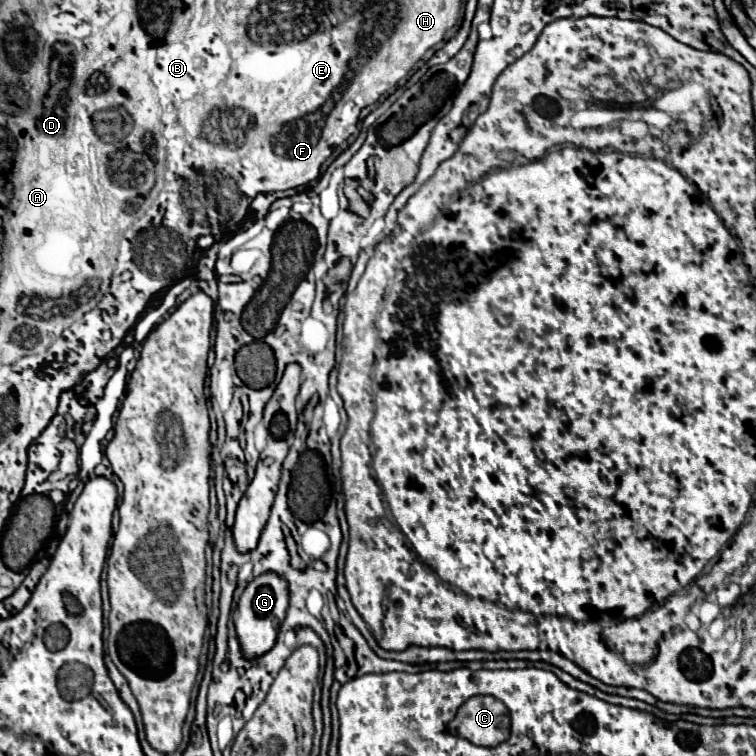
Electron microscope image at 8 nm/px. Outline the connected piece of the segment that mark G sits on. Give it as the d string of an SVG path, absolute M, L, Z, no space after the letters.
M268 572L254 578L246 586L246 590L238 600L238 620L234 622L240 650L246 660L256 660L264 656L268 650L272 650L272 646L276 644L280 624L286 616L286 608L288 608L288 588L280 576Z

